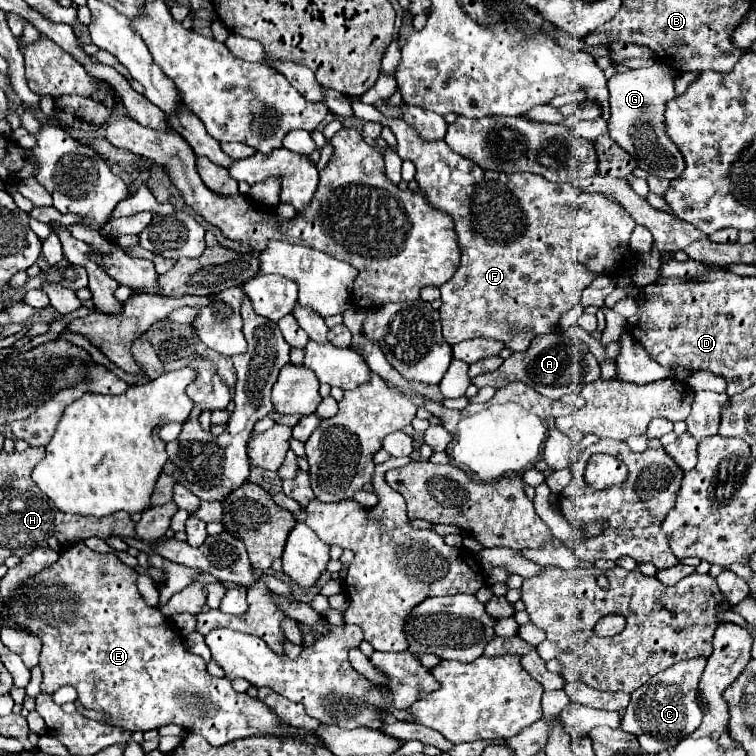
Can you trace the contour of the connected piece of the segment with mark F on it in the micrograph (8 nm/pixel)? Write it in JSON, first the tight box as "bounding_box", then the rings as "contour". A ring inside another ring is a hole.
{"bounding_box":[353,102,597,352],"contour":[[[353,102],[353,112],[361,120],[369,118],[371,122],[387,126],[397,136],[397,154],[415,164],[419,190],[427,196],[429,204],[451,214],[455,220],[455,232],[463,254],[459,270],[441,286],[443,306],[439,312],[445,340],[449,344],[459,344],[473,338],[495,338],[505,342],[507,348],[523,352],[535,336],[555,332],[553,328],[557,326],[561,314],[575,306],[581,300],[581,292],[597,278],[589,276],[589,268],[583,268],[583,264],[577,264],[571,257],[571,236],[575,230],[575,214],[579,210],[577,200],[581,190],[573,184],[553,184],[537,174],[483,170],[475,162],[455,154],[443,140],[421,140],[421,136],[417,136],[403,118],[385,118],[379,110],[361,102]]]}

